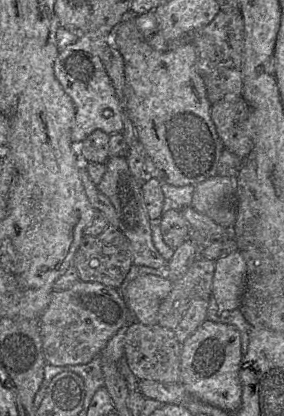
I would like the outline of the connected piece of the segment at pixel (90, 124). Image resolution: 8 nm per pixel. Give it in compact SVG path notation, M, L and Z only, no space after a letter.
M100 27L88 32L80 32L78 40L61 50L54 62L54 74L64 91L71 97L76 112L71 139L80 144L93 131L101 130L108 135L122 133L125 108L116 95L112 82L101 60L101 53L111 43L115 28Z

